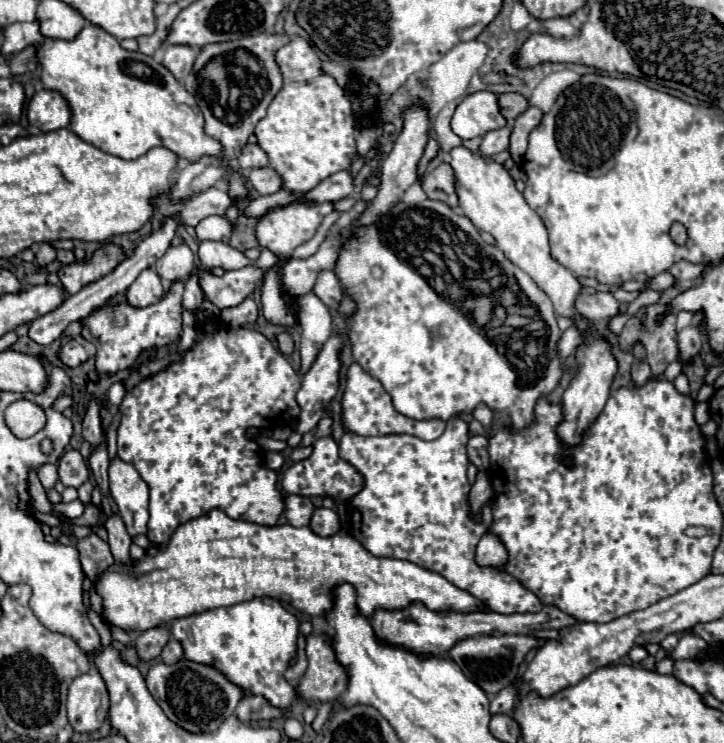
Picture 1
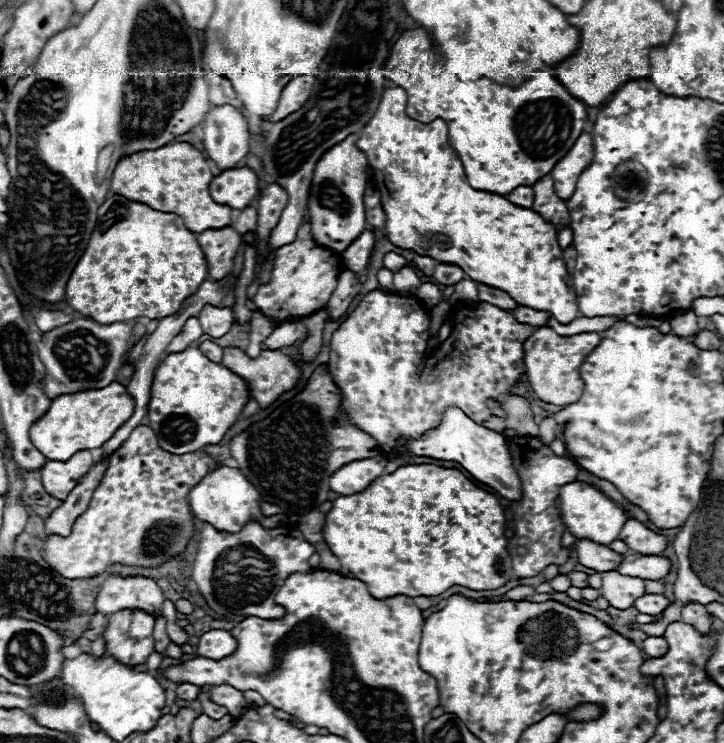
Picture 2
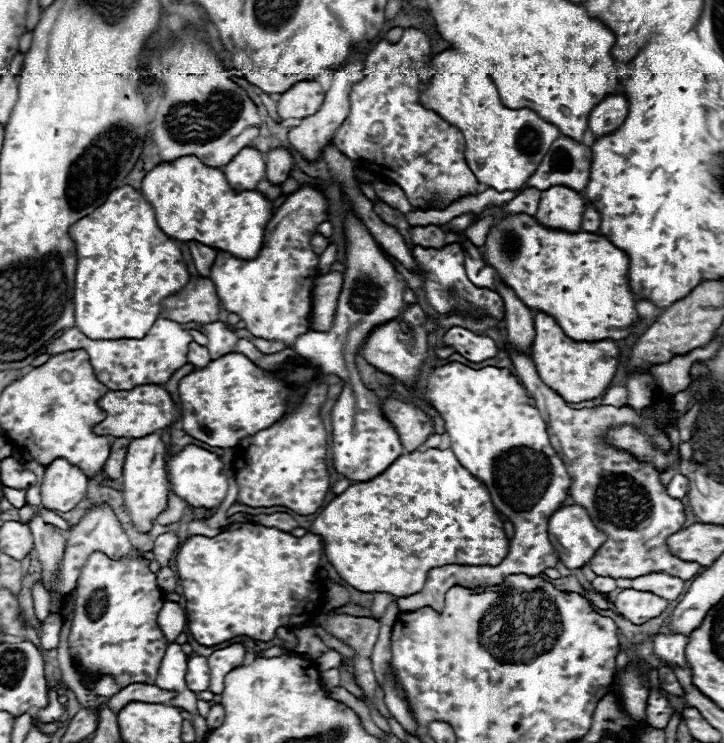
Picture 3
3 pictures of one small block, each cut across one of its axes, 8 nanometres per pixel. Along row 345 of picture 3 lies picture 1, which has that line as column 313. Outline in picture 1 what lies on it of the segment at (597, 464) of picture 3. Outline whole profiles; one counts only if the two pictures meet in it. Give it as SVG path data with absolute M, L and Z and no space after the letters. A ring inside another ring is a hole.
M288 494L286 496L286 518L288 524L292 526L308 526L310 524L310 516L314 510L314 504L310 502L310 498L306 496L298 496L298 494Z

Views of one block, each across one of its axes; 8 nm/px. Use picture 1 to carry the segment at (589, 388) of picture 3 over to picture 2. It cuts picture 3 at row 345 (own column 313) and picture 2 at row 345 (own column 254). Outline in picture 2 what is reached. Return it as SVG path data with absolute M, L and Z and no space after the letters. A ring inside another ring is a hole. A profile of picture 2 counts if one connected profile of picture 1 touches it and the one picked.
M540 326L526 342L524 342L524 366L526 378L536 392L536 396L544 402L566 406L576 402L582 396L584 380L580 378L580 366L586 356L600 344L598 332L582 332L574 336L560 336L548 326Z

